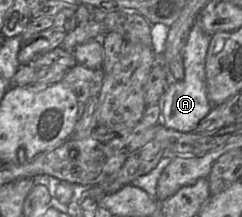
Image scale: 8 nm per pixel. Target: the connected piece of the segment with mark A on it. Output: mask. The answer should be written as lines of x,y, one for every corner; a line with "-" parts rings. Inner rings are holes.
198,16
192,26
183,49
184,78
175,80
168,85
164,92
161,104
161,123
170,129
179,132
193,132
198,124
211,111
213,105
206,92
206,54
212,35
208,34
198,22

